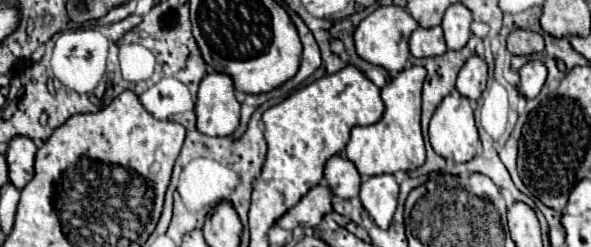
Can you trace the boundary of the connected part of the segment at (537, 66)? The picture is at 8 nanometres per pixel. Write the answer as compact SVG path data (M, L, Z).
M529 61L519 69L519 85L517 85L519 95L525 99L537 97L545 79L547 79L545 65L541 61Z

